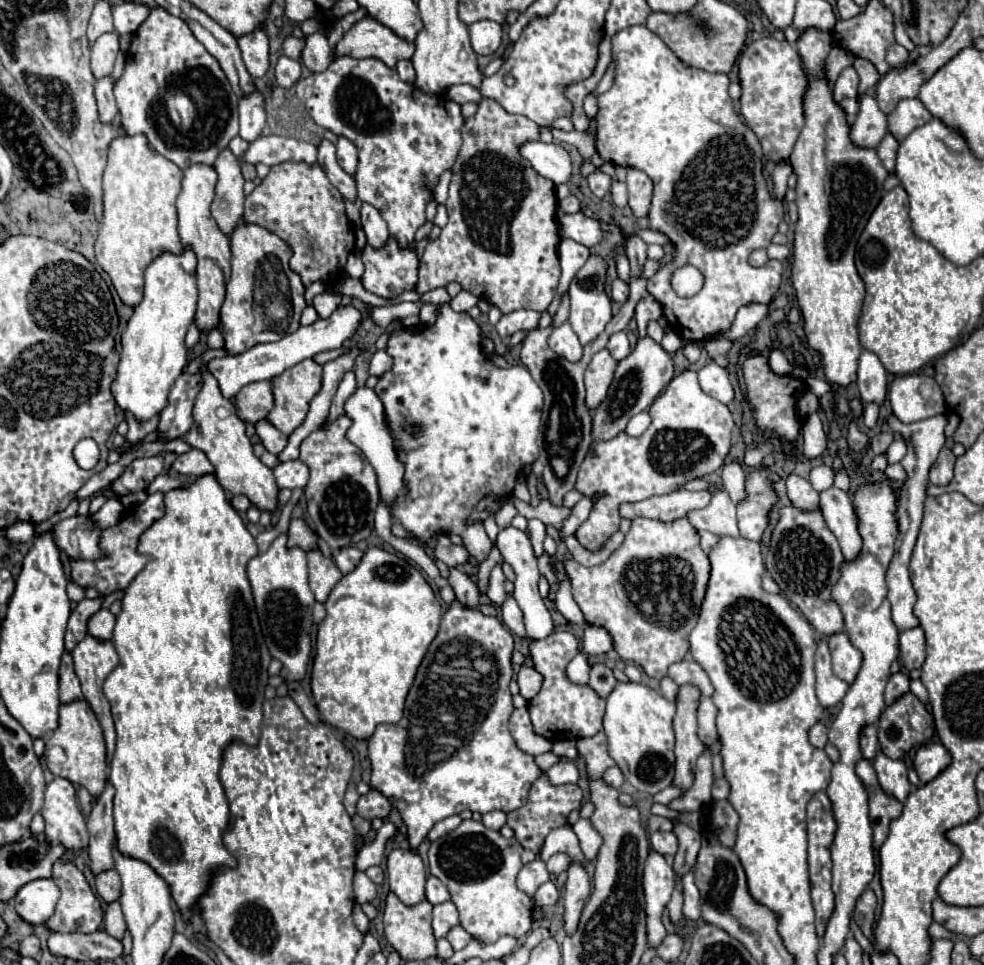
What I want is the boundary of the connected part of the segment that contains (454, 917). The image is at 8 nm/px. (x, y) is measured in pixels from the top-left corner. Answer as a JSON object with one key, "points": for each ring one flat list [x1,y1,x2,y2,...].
{"points":[[450,900,448,902,442,902,442,904,436,904,432,916,434,916,432,928,434,928,436,938,444,938,452,926,458,926,460,924,458,910,456,910,456,906]]}

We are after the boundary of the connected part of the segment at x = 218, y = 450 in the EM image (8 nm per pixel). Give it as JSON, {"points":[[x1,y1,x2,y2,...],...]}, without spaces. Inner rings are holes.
{"points":[[202,366,202,390,194,404,194,424,190,432,182,436,182,440,202,450,208,456,208,460,216,470,214,476,226,492,244,494,252,502,252,506,256,506,258,510,274,512,278,508,278,486,276,486,272,468,264,466,254,456,252,442,246,436,244,422,238,418,234,404,220,394,218,382,212,374,208,374,206,366]]}

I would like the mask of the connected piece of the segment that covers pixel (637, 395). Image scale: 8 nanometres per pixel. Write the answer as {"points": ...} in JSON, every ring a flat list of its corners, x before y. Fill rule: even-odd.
{"points":[[650,336,638,338,632,352,624,360,618,362,612,386,608,390,608,398,592,414,592,418,594,418,594,428,592,428,594,442,610,440,618,432,622,432,626,428,628,420,634,414,646,410,672,378,674,378,674,362,672,362,670,354,658,342,654,342]]}

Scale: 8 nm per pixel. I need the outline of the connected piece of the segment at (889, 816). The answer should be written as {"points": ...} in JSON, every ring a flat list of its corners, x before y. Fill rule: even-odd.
{"points":[[860,760,856,766,856,774,862,778,866,790,868,790,868,806,870,806,870,824,874,830,874,848,880,848,882,842,888,836,888,826,898,814,902,814,902,802,888,796,874,774,874,768,868,760]]}

